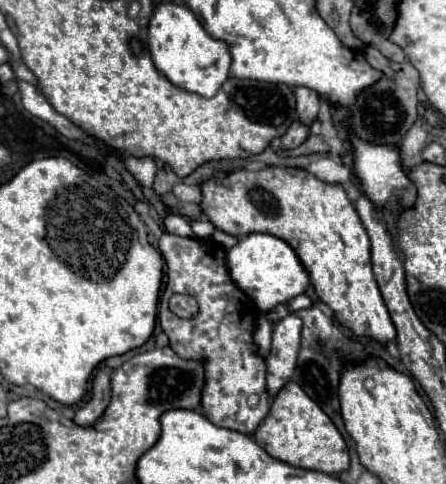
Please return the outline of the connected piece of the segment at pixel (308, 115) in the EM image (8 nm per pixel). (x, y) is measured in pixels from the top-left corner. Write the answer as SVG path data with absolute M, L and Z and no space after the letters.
M296 88L296 116L302 124L310 126L318 118L318 108L320 108L320 98L314 90L308 88Z

